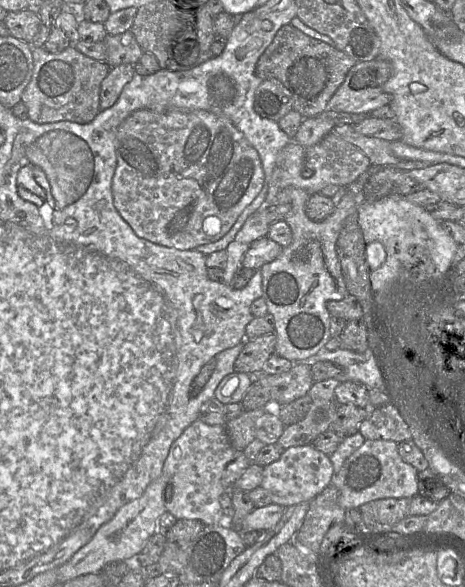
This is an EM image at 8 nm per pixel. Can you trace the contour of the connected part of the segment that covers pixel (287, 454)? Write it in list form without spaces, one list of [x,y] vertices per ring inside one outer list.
[[[312,444],[293,446],[284,449],[277,461],[264,467],[261,487],[270,493],[273,503],[288,508],[312,501],[332,483],[333,477],[330,456],[317,450]]]

